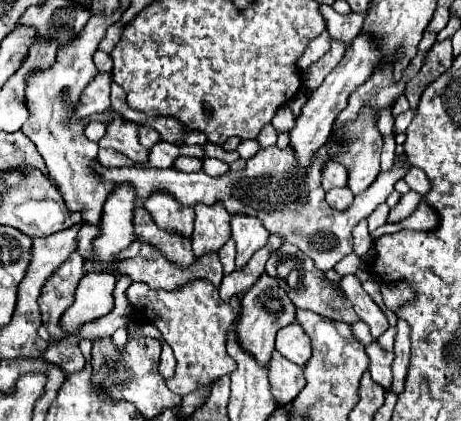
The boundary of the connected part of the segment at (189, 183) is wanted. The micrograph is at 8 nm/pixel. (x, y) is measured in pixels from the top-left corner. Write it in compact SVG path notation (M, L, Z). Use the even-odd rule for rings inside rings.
M325 144L319 152L317 158L311 166L309 172L297 168L293 150L279 150L277 146L271 148L261 148L251 160L249 166L241 172L227 172L219 178L207 176L203 170L199 172L179 172L175 168L167 170L157 170L157 168L111 168L107 170L105 166L99 166L99 162L93 162L91 168L103 178L113 184L119 182L131 182L135 186L137 198L145 200L151 196L153 190L165 190L165 194L171 194L181 206L195 206L195 204L205 204L213 206L215 202L221 202L229 214L245 214L245 216L255 216L263 222L263 226L287 242L295 244L299 250L303 250L307 256L313 258L315 266L319 270L331 270L341 258L353 252L353 238L351 230L353 226L367 218L381 202L394 190L395 182L405 178L409 172L411 164L395 161L393 167L384 173L380 173L375 182L363 193L354 197L354 200L344 211L335 210L327 206L323 198L323 188L321 188L321 168L325 162L329 162L327 148L331 144Z

